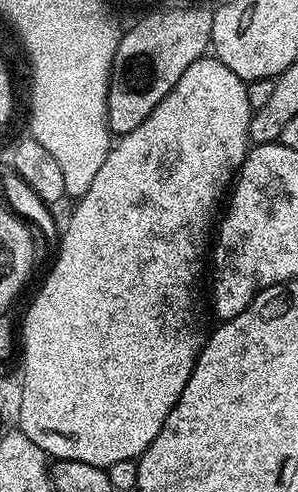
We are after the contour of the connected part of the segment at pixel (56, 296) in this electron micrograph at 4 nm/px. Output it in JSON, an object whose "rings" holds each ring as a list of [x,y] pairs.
{"rings":[[[206,54],[200,60],[191,62],[187,70],[175,82],[171,94],[151,110],[151,114],[135,130],[120,137],[110,147],[103,166],[99,166],[99,174],[95,174],[87,194],[83,194],[74,204],[73,213],[69,216],[69,225],[64,225],[59,236],[61,249],[56,249],[53,269],[45,280],[45,285],[37,292],[33,305],[25,312],[25,325],[19,328],[19,344],[25,347],[25,370],[22,380],[22,406],[16,423],[27,438],[35,442],[46,456],[53,460],[74,460],[87,462],[96,468],[112,469],[112,464],[121,464],[124,460],[136,461],[155,442],[155,434],[163,430],[163,422],[167,422],[167,414],[179,402],[179,394],[183,394],[183,386],[187,386],[187,378],[191,378],[191,370],[201,352],[201,345],[207,339],[206,329],[201,329],[201,316],[197,313],[197,279],[201,276],[201,263],[207,260],[207,245],[211,240],[211,229],[218,219],[217,199],[230,191],[241,163],[248,154],[251,141],[249,139],[249,118],[251,109],[247,102],[246,81],[240,80],[223,62]]]}

